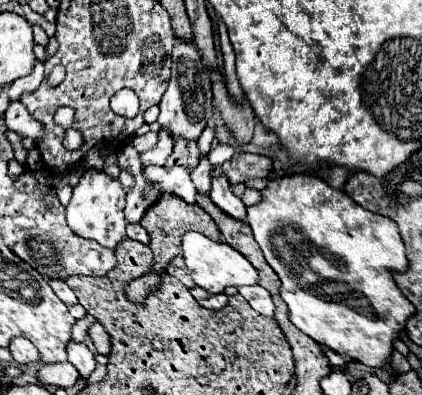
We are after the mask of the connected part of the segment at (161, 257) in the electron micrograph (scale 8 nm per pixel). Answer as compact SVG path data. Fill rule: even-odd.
M161 194L161 198L149 208L149 212L145 212L145 218L141 218L141 226L145 226L145 230L149 232L149 248L153 250L155 262L159 266L165 266L173 256L181 254L181 236L187 230L199 230L201 234L219 240L221 232L217 230L217 224L213 222L213 218L199 206L189 206L183 198L173 198L173 194Z

